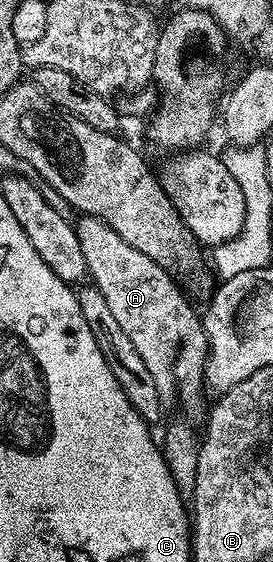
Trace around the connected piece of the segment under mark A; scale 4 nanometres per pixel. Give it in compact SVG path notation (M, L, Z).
M80 216L74 225L82 256L86 256L91 281L106 296L106 305L125 330L126 336L138 348L138 356L146 360L150 376L158 388L161 399L176 394L180 406L188 414L203 415L204 367L208 364L208 338L204 335L201 315L184 299L181 283L169 271L162 269L150 256L132 248L100 218Z

